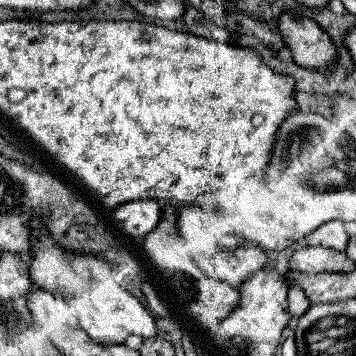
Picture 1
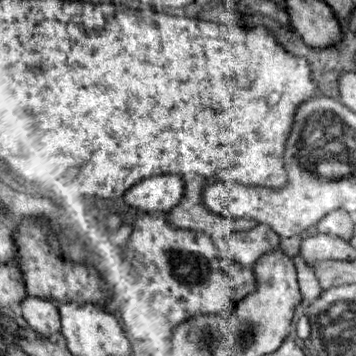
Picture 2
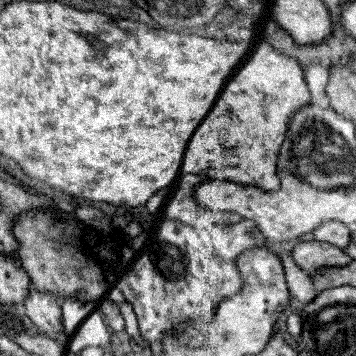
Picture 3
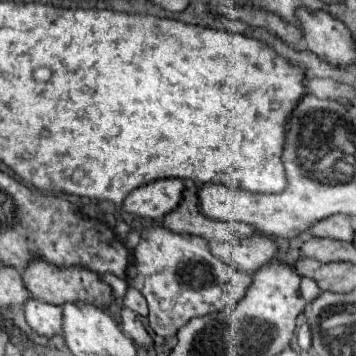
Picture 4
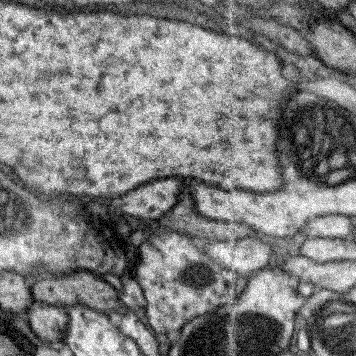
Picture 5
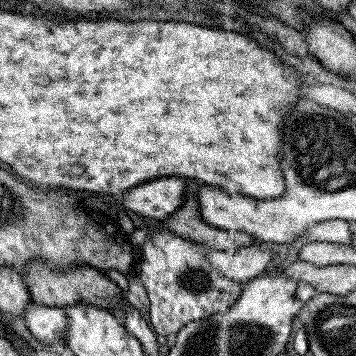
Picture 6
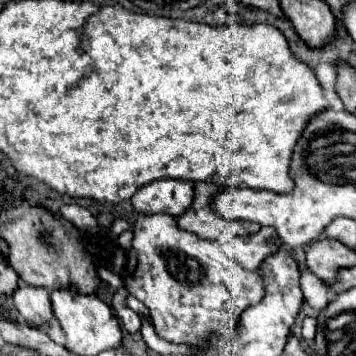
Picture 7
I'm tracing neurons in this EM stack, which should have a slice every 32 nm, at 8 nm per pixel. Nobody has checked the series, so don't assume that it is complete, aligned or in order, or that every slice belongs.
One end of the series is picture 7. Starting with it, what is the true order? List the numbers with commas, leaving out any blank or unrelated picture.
7, 3, 2, 1, 4, 6, 5

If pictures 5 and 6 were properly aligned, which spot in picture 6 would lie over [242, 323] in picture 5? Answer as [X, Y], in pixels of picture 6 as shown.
[233, 331]

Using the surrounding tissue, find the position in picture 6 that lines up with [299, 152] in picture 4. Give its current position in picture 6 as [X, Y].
[299, 159]

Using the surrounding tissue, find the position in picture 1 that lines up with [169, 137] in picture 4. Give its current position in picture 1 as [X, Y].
[144, 158]

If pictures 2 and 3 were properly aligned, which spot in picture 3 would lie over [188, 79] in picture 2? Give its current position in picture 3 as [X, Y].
[204, 95]

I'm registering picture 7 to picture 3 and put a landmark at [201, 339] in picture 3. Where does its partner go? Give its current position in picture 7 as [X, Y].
[222, 344]

